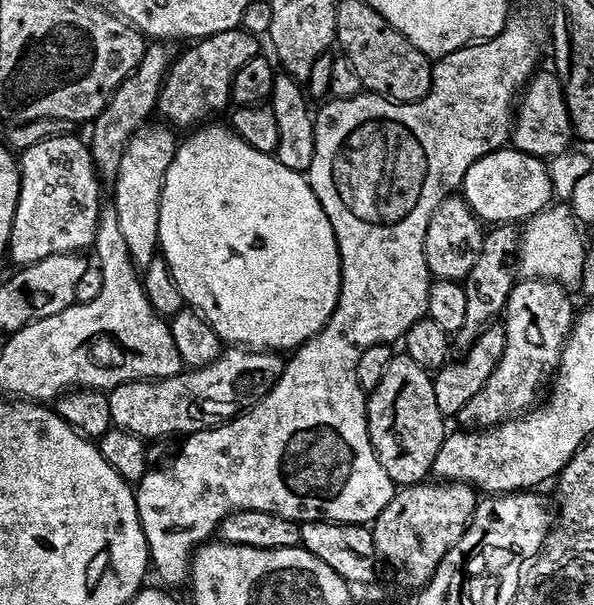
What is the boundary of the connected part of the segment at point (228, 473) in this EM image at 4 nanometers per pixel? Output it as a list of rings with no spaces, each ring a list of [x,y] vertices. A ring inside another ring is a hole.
[[[512,16],[504,25],[504,31],[498,36],[486,38],[482,42],[474,42],[471,46],[463,46],[446,56],[435,59],[432,68],[432,86],[428,90],[428,94],[416,102],[393,102],[392,99],[384,98],[381,94],[361,92],[352,98],[332,98],[323,103],[325,106],[321,110],[315,111],[314,160],[310,160],[310,168],[306,172],[306,177],[314,196],[318,196],[318,200],[334,228],[334,236],[340,249],[341,283],[338,304],[325,326],[310,340],[306,340],[301,346],[297,346],[295,350],[291,351],[290,357],[284,363],[284,371],[280,373],[280,378],[265,398],[259,399],[251,408],[237,413],[231,420],[224,420],[216,424],[213,430],[193,429],[192,433],[181,441],[184,443],[181,444],[180,451],[175,451],[171,461],[149,469],[148,473],[143,474],[140,478],[134,490],[138,516],[148,541],[151,569],[154,574],[156,570],[157,576],[165,582],[161,582],[165,587],[176,588],[172,586],[180,586],[183,582],[185,585],[189,581],[190,559],[194,551],[203,546],[219,531],[220,522],[228,514],[238,514],[242,510],[257,510],[267,514],[277,514],[301,524],[306,522],[345,522],[359,526],[375,522],[376,517],[382,512],[382,508],[386,508],[386,504],[390,504],[394,493],[394,484],[390,480],[390,476],[386,476],[386,468],[382,468],[382,464],[372,447],[372,441],[368,435],[366,391],[359,384],[355,368],[358,367],[359,357],[368,348],[384,343],[395,343],[395,338],[397,340],[403,339],[407,330],[416,321],[427,315],[430,275],[428,261],[424,259],[424,241],[430,218],[434,216],[438,204],[442,204],[444,198],[457,193],[463,187],[466,172],[476,160],[495,150],[505,149],[509,145],[514,134],[514,107],[517,105],[522,91],[531,82],[533,75],[537,73],[538,67],[536,65],[539,62],[540,46],[536,43],[536,34],[532,31],[531,24],[524,18]]]

